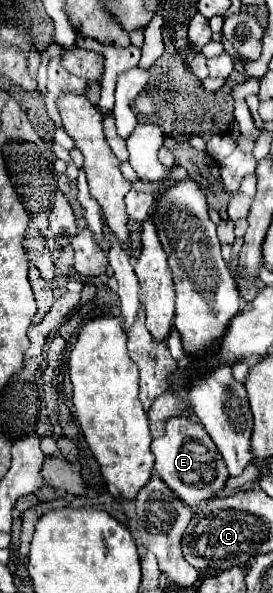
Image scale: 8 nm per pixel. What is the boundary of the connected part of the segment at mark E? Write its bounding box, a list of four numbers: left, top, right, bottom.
[152,416,230,508]

